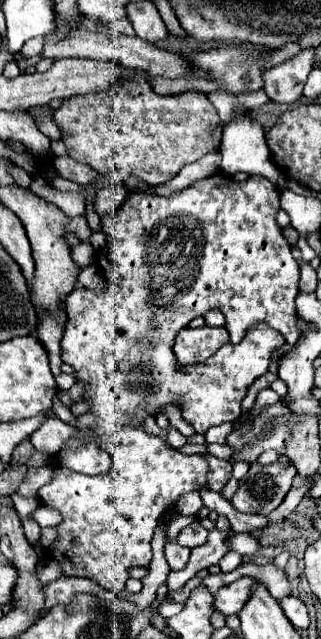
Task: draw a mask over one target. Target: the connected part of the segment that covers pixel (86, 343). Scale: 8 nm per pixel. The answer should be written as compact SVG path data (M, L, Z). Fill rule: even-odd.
M215 173L171 197L131 191L121 205L121 213L117 209L113 215L105 215L103 229L111 243L109 257L113 263L109 291L107 295L95 295L89 289L69 293L69 321L61 347L63 361L73 365L77 369L75 377L85 383L83 399L91 401L89 411L99 417L99 427L93 429L101 439L97 445L111 455L113 463L105 475L89 477L73 473L67 467L61 467L59 461L53 461L51 467L55 469L55 475L61 475L63 479L53 477L51 483L39 489L43 505L61 505L57 509L63 515L63 523L57 525L59 537L49 547L49 553L61 563L65 575L89 577L113 593L123 591L125 581L129 579L129 567L149 565L153 531L163 511L175 505L179 495L205 487L207 461L203 457L185 457L155 435L147 435L139 429L139 421L147 415L157 415L165 403L183 401L183 419L197 431L231 423L241 415L241 399L245 397L247 387L259 375L267 373L275 349L299 341L301 333L295 327L299 265L275 221L277 211L279 191L269 179L251 175L241 183L225 173ZM211 309L219 309L225 315L231 343L221 347L201 365L179 367L171 351L175 335L187 327L191 319L205 315Z

